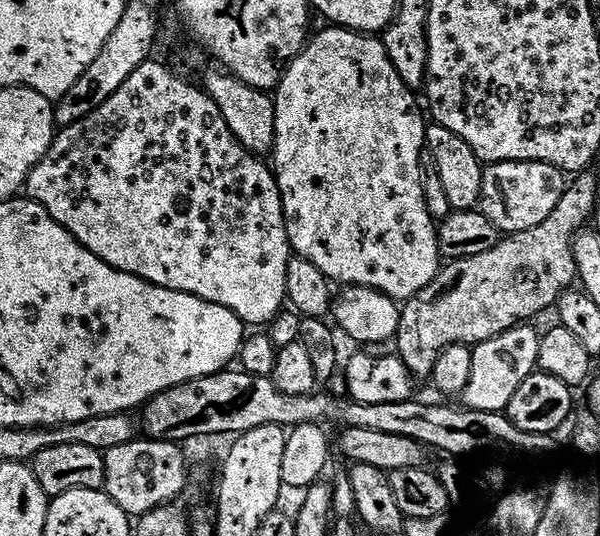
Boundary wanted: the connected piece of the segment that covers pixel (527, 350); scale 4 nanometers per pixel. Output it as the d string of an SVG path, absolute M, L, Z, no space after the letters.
M516 324L510 330L503 330L500 334L493 335L489 340L478 343L471 351L473 365L469 372L469 384L465 384L461 395L462 405L468 410L477 412L493 412L501 414L506 411L507 405L517 396L517 388L529 380L531 374L536 373L539 364L539 343L541 341L540 331L535 331L531 326Z

